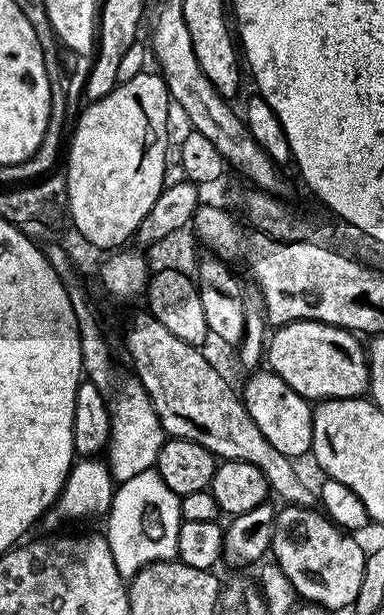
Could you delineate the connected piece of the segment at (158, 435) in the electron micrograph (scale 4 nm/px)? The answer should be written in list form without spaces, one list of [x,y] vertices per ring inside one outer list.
[[[129,378],[118,385],[113,394],[111,392],[109,412],[112,428],[106,449],[106,463],[113,481],[121,484],[155,467],[158,451],[165,442],[166,433],[149,400],[149,395],[135,378]]]

